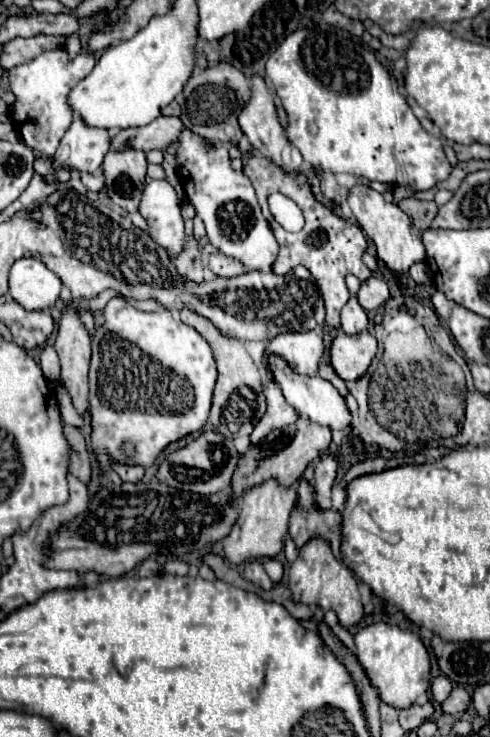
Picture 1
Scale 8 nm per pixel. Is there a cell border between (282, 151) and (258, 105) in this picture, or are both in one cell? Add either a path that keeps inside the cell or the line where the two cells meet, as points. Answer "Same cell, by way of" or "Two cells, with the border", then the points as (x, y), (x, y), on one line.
Same cell, by way of (275, 131)

